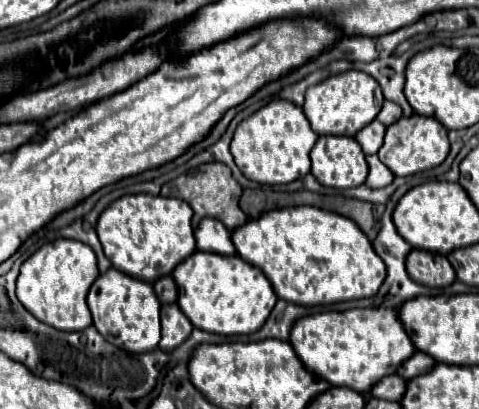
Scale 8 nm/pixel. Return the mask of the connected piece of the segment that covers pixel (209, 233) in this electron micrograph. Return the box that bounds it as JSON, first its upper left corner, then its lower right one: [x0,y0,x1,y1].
[195,219,235,255]

